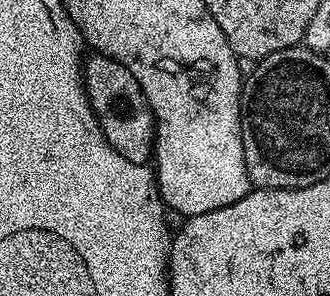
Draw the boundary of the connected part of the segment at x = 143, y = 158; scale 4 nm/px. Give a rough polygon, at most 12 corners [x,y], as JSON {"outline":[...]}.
{"outline":[[88,56],[83,90],[113,151],[148,164],[155,117],[121,63]]}

